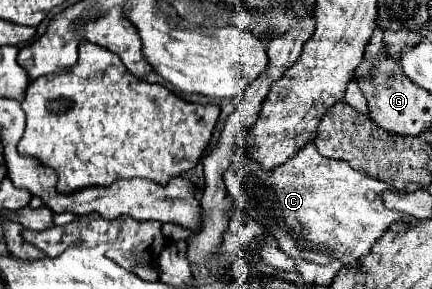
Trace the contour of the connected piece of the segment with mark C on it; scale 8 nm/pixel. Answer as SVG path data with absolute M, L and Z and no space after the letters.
M307 141L289 159L289 163L283 163L275 169L265 169L249 157L241 157L241 161L237 161L225 175L225 189L233 199L233 207L243 209L251 219L263 225L265 233L277 239L285 255L289 255L291 259L305 259L319 265L327 265L335 259L341 261L345 267L355 265L359 257L371 251L373 243L389 229L391 223L409 221L405 213L397 213L385 207L381 193L393 189L391 185L355 171L347 161L335 161L323 157L313 141Z

